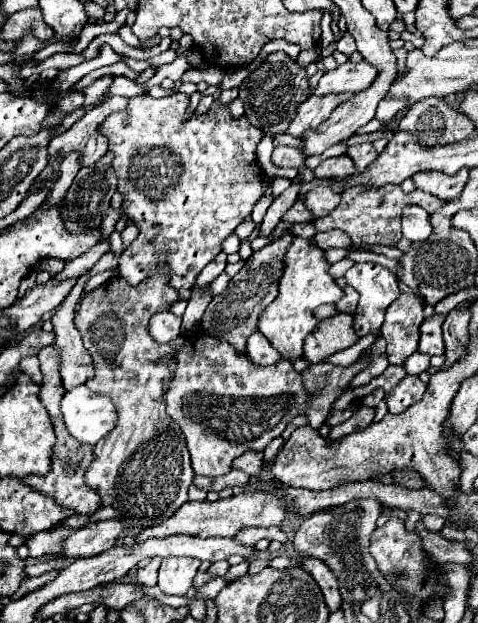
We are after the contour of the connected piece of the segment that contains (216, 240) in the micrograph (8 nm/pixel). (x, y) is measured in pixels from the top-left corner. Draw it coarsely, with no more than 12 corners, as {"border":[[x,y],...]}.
{"border":[[214,100],[98,128],[138,238],[118,272],[192,288],[270,188],[262,130]]}

